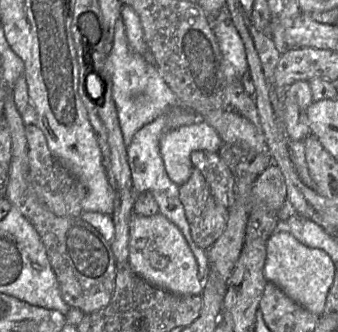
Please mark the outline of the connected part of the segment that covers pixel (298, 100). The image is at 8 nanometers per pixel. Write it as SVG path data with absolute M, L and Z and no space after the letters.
M310 81L294 82L285 90L285 122L291 140L305 141L310 134L307 109L313 101Z

